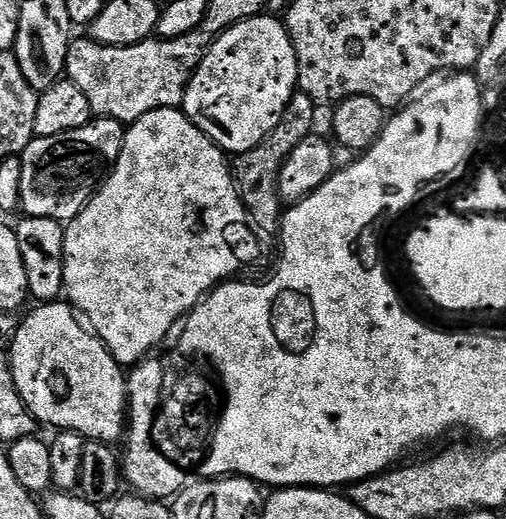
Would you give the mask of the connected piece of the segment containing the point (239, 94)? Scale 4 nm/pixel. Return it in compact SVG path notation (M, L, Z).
M267 17L244 18L218 35L183 93L181 109L187 119L231 156L246 154L266 141L297 93L299 61L291 37L280 19Z

